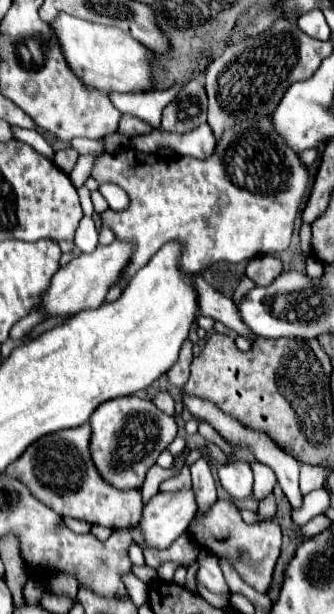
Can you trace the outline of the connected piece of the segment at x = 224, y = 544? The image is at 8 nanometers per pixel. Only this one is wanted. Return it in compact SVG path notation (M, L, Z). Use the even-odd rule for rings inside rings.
M217 499L205 517L191 521L189 533L203 549L209 549L217 557L231 557L231 561L235 561L237 573L249 587L253 587L259 593L267 591L281 549L281 529L275 521L263 521L261 525L247 525L231 499Z

